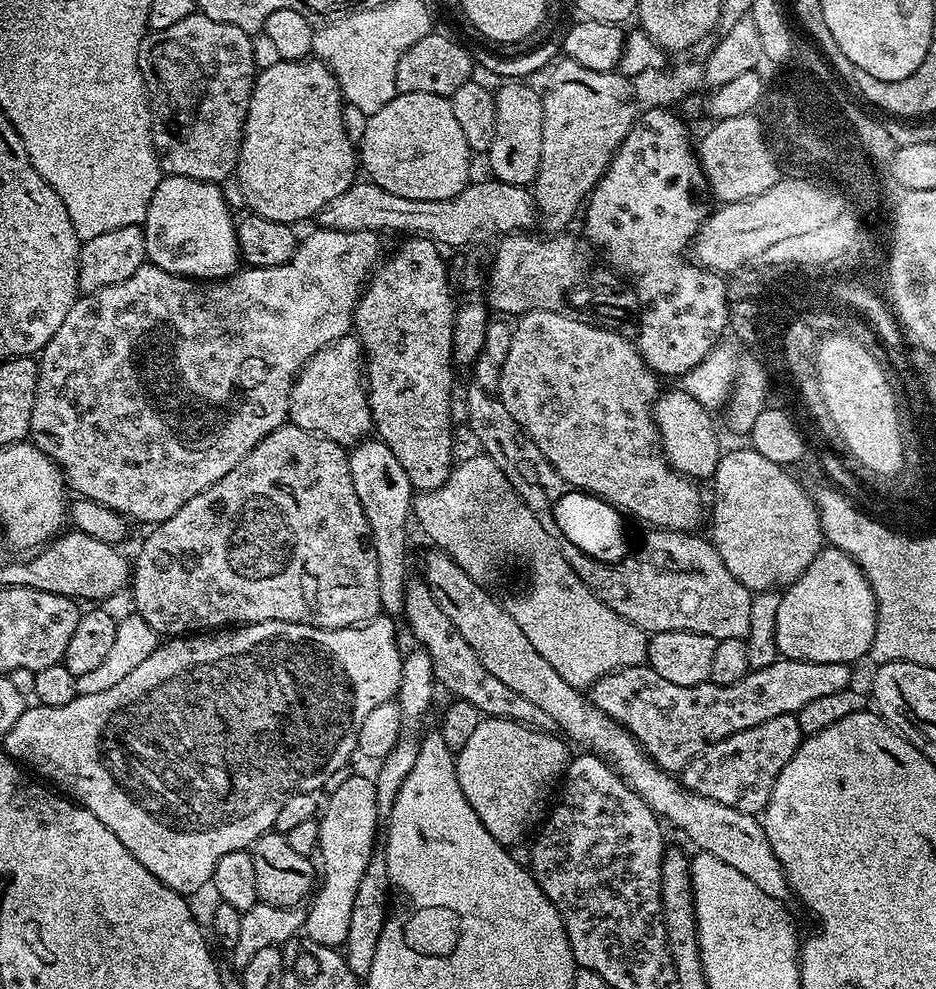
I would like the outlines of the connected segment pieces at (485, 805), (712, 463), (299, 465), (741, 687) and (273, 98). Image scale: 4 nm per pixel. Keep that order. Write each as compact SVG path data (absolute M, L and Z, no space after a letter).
M490 716L481 719L478 730L474 730L466 746L455 753L458 786L462 786L466 802L474 806L474 814L478 814L482 826L490 830L497 842L513 846L536 823L536 827L541 823L540 807L549 803L568 766L570 751L567 746L552 732L541 732L538 728L501 716Z
M683 390L677 392L665 391L657 396L654 405L654 415L656 426L660 430L660 443L664 445L664 454L668 457L669 464L684 476L690 476L697 482L704 482L704 479L715 477L716 467L722 455L720 440L716 437L716 424L712 421L713 413L709 409L692 397L692 395Z
M285 422L275 428L266 438L262 438L214 486L202 490L202 494L194 494L190 502L178 510L170 518L155 525L152 532L144 540L140 553L134 558L134 571L131 573L130 591L136 603L135 615L146 618L146 622L154 631L164 638L179 638L185 634L196 634L201 630L220 630L225 626L243 626L257 624L267 620L281 620L305 624L315 628L355 628L377 619L381 615L380 595L378 594L378 558L372 548L372 541L366 522L366 514L362 510L362 502L354 490L354 478L350 474L348 452L345 445L334 442L325 436L314 434L310 430L302 430L297 424Z
M781 658L765 668L752 669L746 674L746 678L742 678L742 682L734 682L730 686L711 682L698 686L674 686L674 682L666 682L666 678L660 677L647 663L643 663L620 668L617 672L598 678L592 683L590 699L595 708L602 710L602 714L606 714L615 724L620 724L640 743L641 750L655 762L657 768L680 774L694 757L714 746L714 742L722 742L722 738L730 738L730 734L738 734L738 730L762 726L762 722L770 722L770 718L798 713L802 706L806 706L806 702L814 702L814 698L822 698L822 694L834 694L849 687L851 682L852 668L847 664L819 664Z
M309 58L307 60L282 60L270 69L259 70L258 75L252 81L252 97L248 103L248 113L244 123L244 137L240 143L240 162L238 165L238 177L240 176L240 192L244 195L244 200L248 203L249 213L270 218L272 222L282 222L283 224L299 225L299 220L311 221L317 212L322 210L338 194L346 194L346 190L358 176L358 152L354 147L354 141L346 134L346 126L342 126L342 110L345 101L340 94L340 87L334 78L334 74L328 67L318 59Z

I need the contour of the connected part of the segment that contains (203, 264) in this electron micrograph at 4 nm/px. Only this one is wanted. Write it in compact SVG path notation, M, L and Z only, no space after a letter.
M165 175L150 198L142 225L147 263L175 276L210 280L235 276L242 264L236 241L237 221L232 220L228 200L219 183L185 176Z

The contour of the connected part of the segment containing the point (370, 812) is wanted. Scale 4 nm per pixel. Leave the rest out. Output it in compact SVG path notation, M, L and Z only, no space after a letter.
M371 775L346 777L333 790L328 805L325 808L323 805L318 819L318 864L322 875L310 902L312 906L307 907L302 932L307 939L318 942L318 946L339 949L350 934L350 917L354 911L354 897L358 895L358 882L362 882L362 874L366 874L366 866L377 847L376 823L379 820L381 823L382 813L376 804L375 779Z

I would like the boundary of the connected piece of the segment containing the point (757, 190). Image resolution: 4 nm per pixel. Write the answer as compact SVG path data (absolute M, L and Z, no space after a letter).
M749 114L739 116L738 118L726 118L725 120L716 120L713 128L704 136L704 141L699 141L698 155L704 165L704 171L710 185L710 192L713 197L716 196L720 202L731 202L733 200L745 200L754 194L762 194L774 182L782 178L780 164L776 161L776 152L772 149L772 144L768 141L768 136L764 133L764 124L759 120L759 115Z

